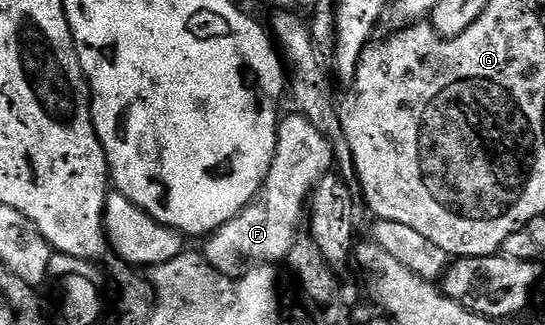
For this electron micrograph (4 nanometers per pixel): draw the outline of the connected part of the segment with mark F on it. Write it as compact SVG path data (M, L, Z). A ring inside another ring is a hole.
M297 111L291 113L291 117L283 116L279 120L278 142L272 167L258 194L231 221L224 223L217 231L205 238L204 260L222 273L237 274L247 263L285 262L286 256L290 254L295 241L300 236L298 228L301 225L303 228L304 214L307 212L308 202L314 189L335 168L334 148L331 147L330 140L305 115Z

